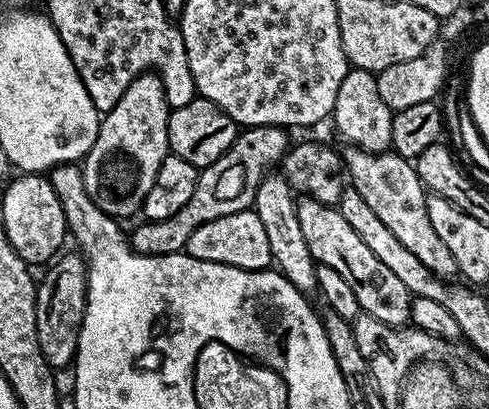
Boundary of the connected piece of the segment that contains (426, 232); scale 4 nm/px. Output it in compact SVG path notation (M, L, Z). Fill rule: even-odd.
M347 146L344 151L344 171L349 182L364 197L368 209L392 229L396 241L409 249L417 260L439 277L458 275L456 261L452 261L452 253L448 253L444 241L440 241L436 229L432 229L432 221L428 221L426 208L427 190L422 186L415 164L411 160L393 153L375 153L362 151L359 147Z

